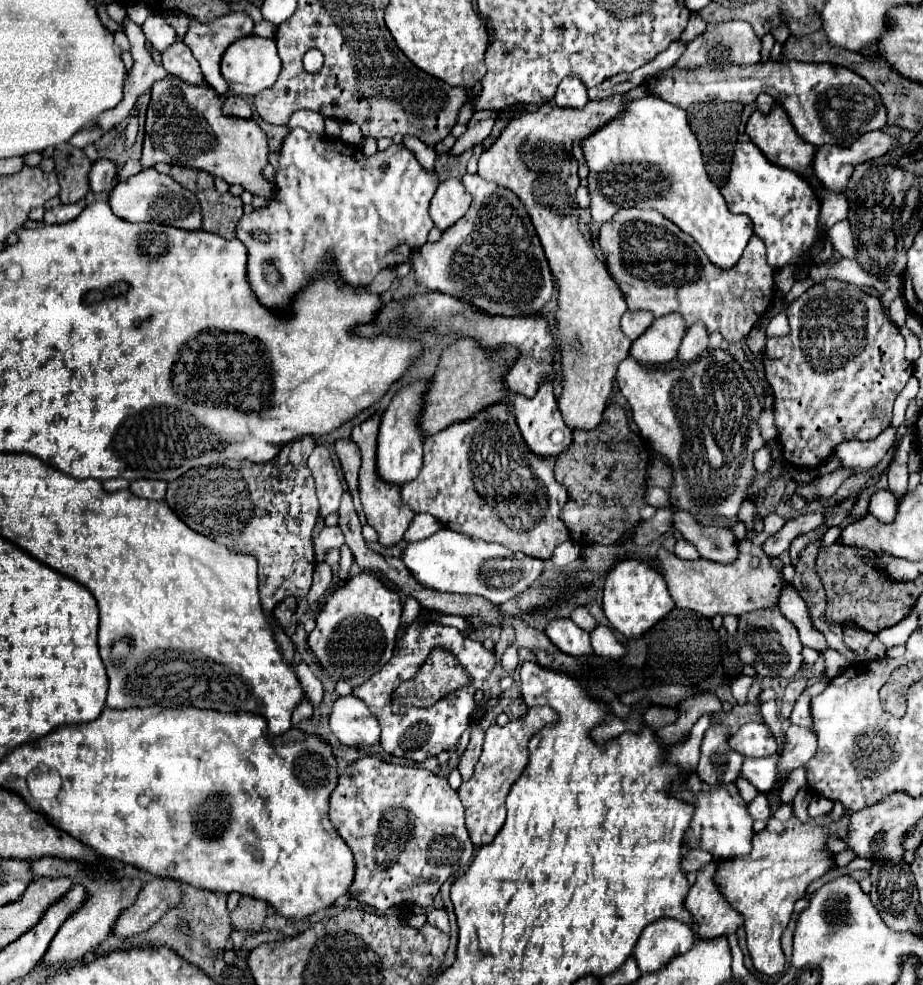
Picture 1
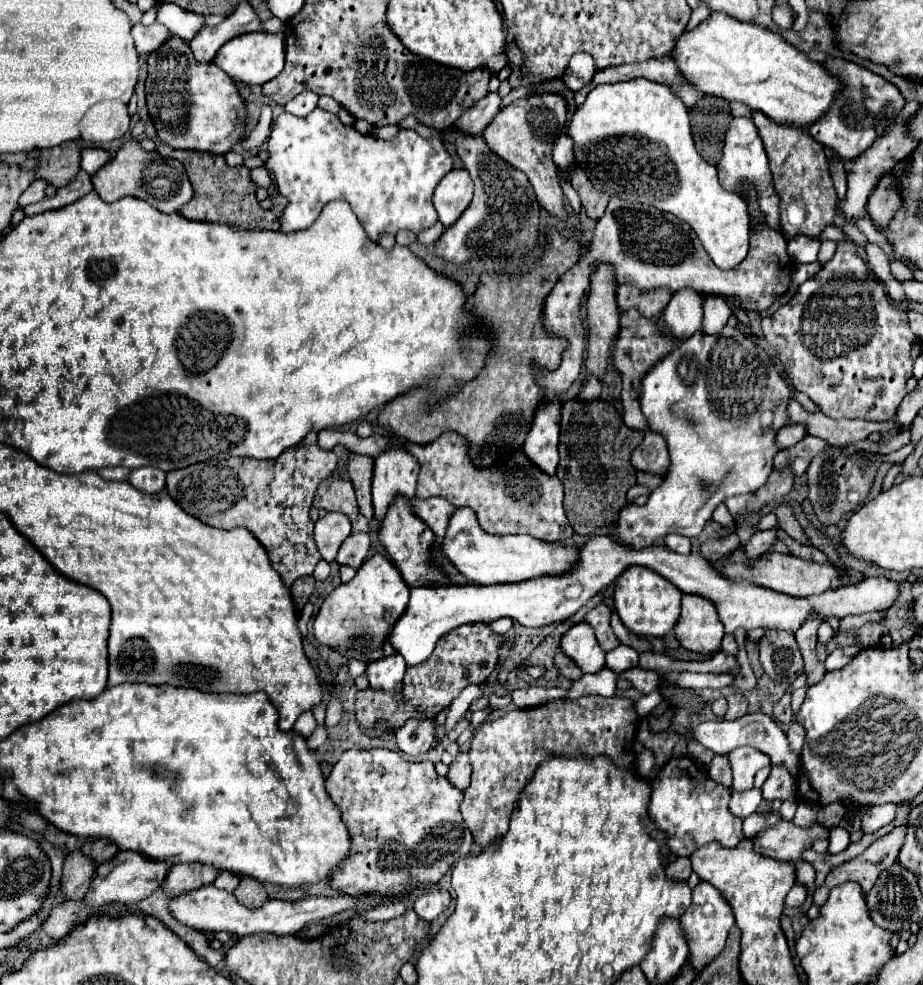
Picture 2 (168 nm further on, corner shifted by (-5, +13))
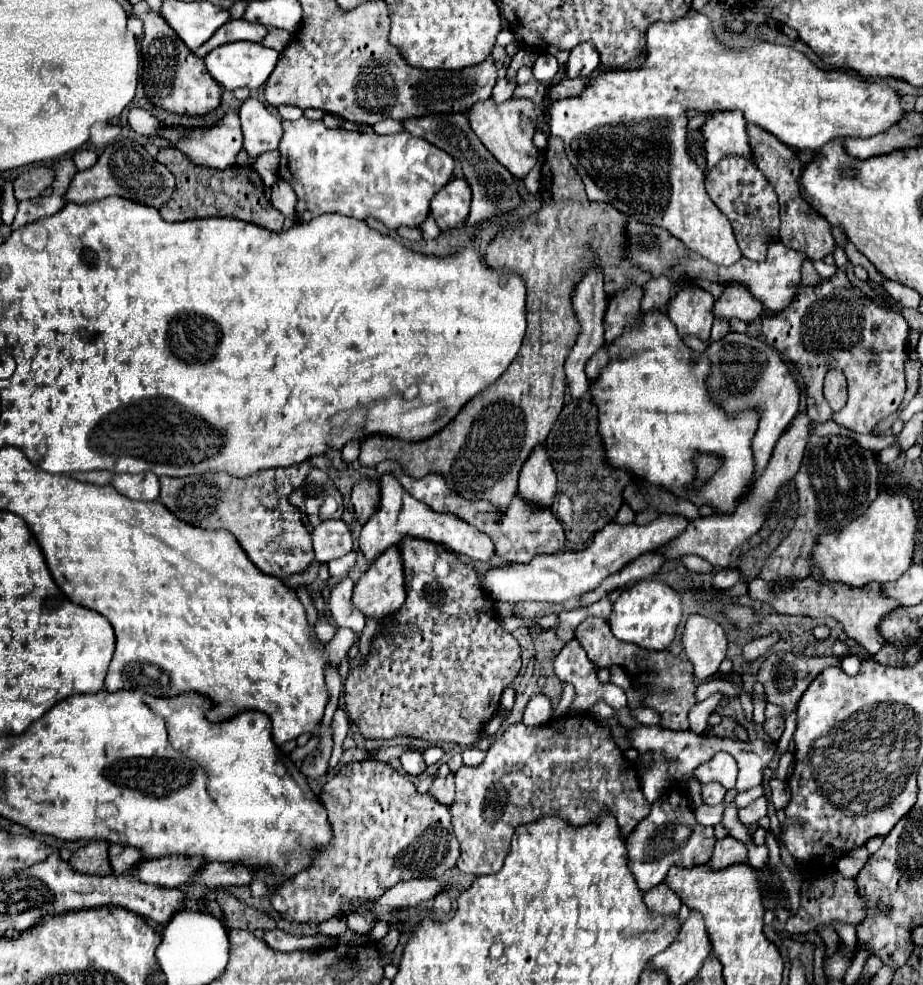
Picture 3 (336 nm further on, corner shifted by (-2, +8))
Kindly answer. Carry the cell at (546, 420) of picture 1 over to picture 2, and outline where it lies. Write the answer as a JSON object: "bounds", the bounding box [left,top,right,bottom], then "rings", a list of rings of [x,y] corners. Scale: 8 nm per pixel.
{"bounds":[523,401,559,475],"rings":[[[545,401],[539,407],[523,445],[523,453],[527,455],[527,459],[547,475],[555,475],[559,463],[559,409],[559,401]]]}

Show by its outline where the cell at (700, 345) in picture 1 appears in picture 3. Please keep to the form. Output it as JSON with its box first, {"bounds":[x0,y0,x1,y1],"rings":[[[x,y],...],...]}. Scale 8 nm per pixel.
{"bounds":[714,286,764,322],"rings":[[[726,286],[724,294],[714,302],[714,318],[720,320],[744,320],[752,322],[754,318],[760,316],[764,306],[744,288],[744,286]]]}

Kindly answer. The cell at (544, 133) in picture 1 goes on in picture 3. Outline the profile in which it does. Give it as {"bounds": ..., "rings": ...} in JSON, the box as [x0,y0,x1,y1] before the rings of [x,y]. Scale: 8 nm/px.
{"bounds":[468,98,546,180],"rings":[[[528,98],[506,100],[504,104],[494,104],[492,100],[486,100],[476,102],[476,106],[470,108],[468,118],[472,130],[476,132],[480,142],[492,152],[492,156],[500,164],[504,164],[516,178],[524,180],[540,158],[540,150],[534,146],[532,136],[538,132],[538,124],[546,122],[546,112]]]}

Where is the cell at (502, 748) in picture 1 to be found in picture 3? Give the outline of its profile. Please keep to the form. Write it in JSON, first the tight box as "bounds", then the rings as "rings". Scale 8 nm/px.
{"bounds":[450,714,650,876],"rings":[[[588,714],[554,718],[542,726],[526,726],[524,722],[516,722],[490,744],[482,764],[460,766],[456,772],[456,800],[450,806],[454,832],[462,850],[456,866],[472,876],[494,874],[502,868],[516,826],[534,822],[548,814],[560,816],[574,826],[582,826],[604,810],[610,810],[616,816],[622,836],[628,836],[650,812],[650,804],[640,790],[638,770],[634,772],[634,762],[630,762],[614,742],[610,726],[600,726]]]}

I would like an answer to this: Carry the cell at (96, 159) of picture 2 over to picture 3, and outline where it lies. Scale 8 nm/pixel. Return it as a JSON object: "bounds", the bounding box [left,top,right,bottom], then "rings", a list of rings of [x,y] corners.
{"bounds":[74,150,98,170],"rings":[[[78,150],[78,152],[74,154],[74,164],[76,164],[78,170],[88,170],[88,168],[92,168],[92,166],[96,164],[96,160],[98,160],[98,156],[96,156],[94,150]]]}

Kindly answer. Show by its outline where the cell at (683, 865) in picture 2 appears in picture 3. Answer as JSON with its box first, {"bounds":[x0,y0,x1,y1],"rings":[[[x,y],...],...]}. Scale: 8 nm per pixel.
{"bounds":[644,884,682,914],"rings":[[[658,884],[652,890],[648,890],[644,894],[644,902],[652,912],[658,912],[658,914],[676,914],[682,906],[676,894],[672,894],[672,890],[668,890],[664,884]]]}

